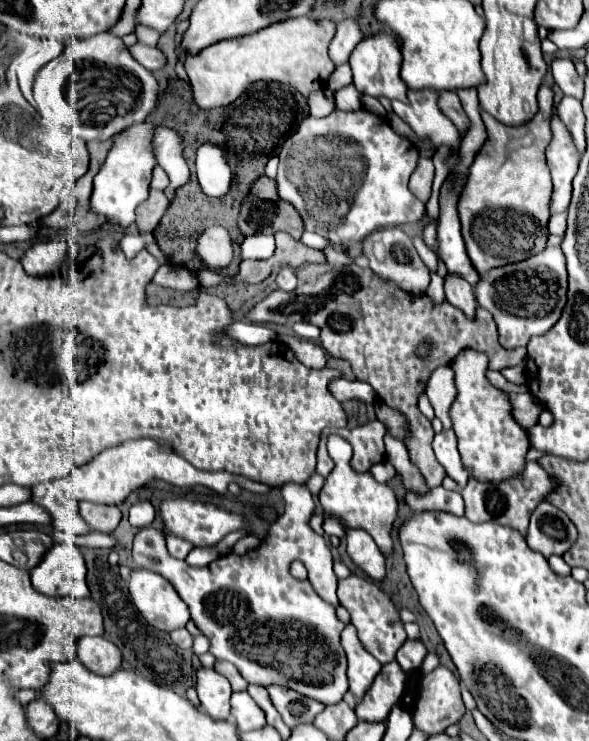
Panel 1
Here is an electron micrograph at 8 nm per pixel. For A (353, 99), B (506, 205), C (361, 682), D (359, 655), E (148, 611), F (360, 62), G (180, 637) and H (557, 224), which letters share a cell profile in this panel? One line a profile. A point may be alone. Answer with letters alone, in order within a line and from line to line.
A
B
C D
E
F
G
H

